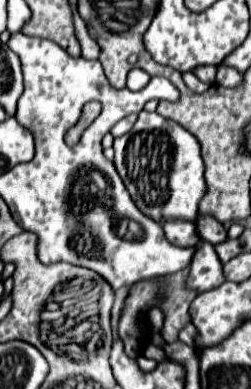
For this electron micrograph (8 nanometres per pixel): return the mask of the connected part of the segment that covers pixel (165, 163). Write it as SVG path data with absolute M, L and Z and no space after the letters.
M139 112L131 132L113 140L115 168L123 178L137 208L161 222L161 218L197 218L197 206L205 194L203 160L199 142L183 126L161 118L157 112Z

